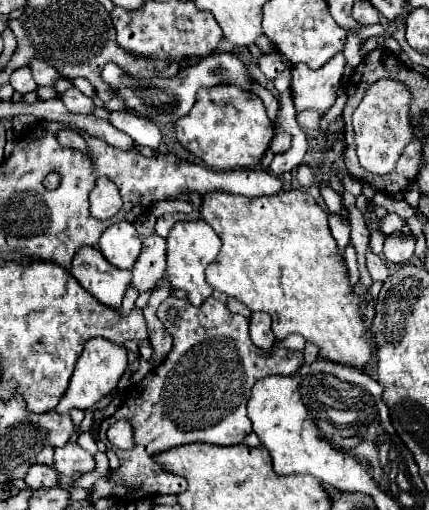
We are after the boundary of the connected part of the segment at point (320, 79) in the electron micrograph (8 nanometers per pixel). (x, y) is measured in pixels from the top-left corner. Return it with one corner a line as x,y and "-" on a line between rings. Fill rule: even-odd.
336,54
318,70
310,70
306,64
294,64
290,90
296,110
316,110
324,118
336,102
344,64
344,54

